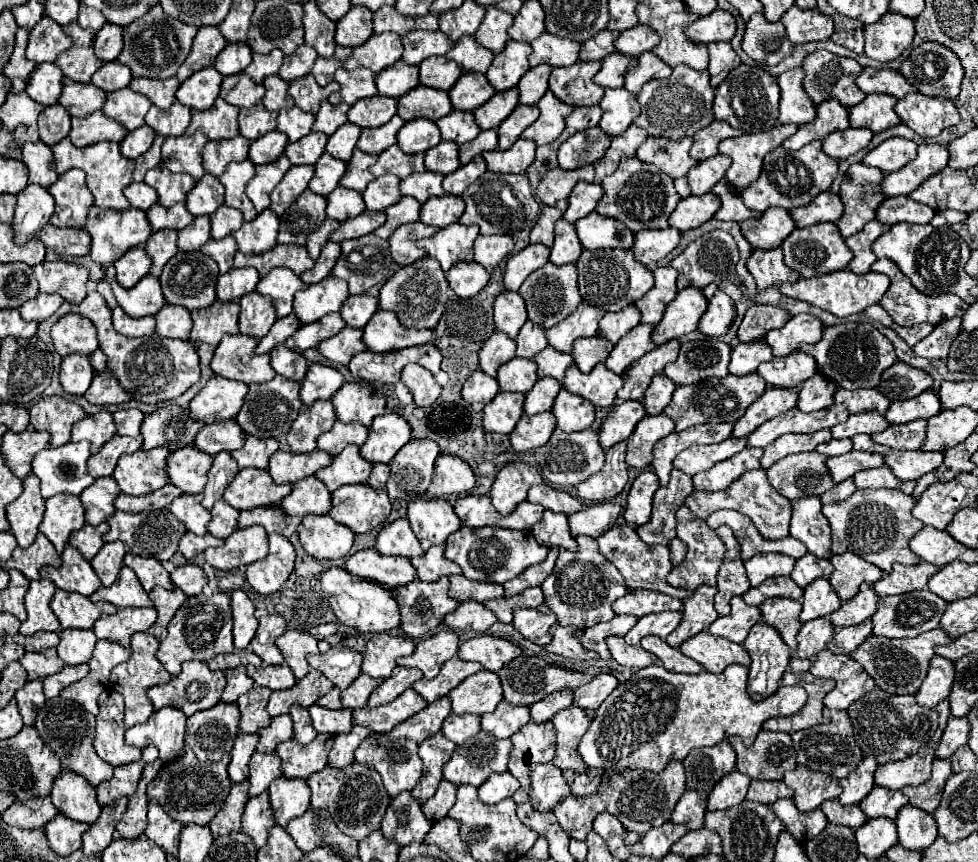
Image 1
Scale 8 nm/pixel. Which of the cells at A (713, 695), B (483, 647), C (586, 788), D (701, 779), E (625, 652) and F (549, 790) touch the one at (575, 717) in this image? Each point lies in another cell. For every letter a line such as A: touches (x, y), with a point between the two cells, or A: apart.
A: touches (584, 736)
B: apart
C: touches (575, 771)
D: apart
E: apart
F: touches (557, 766)

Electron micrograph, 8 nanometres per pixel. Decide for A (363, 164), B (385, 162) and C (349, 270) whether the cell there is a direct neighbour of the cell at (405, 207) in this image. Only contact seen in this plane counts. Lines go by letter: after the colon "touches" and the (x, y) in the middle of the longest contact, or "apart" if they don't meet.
A: apart
B: apart
C: touches (379, 237)

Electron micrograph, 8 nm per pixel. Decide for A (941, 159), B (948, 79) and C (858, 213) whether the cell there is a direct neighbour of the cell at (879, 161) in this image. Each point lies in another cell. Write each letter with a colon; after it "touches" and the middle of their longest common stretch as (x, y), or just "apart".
A: touches (906, 164)
B: apart
C: touches (874, 166)

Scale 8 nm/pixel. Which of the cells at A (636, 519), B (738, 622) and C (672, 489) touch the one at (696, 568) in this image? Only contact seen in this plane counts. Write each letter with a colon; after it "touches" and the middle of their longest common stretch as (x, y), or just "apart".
A: apart
B: apart
C: touches (676, 518)

